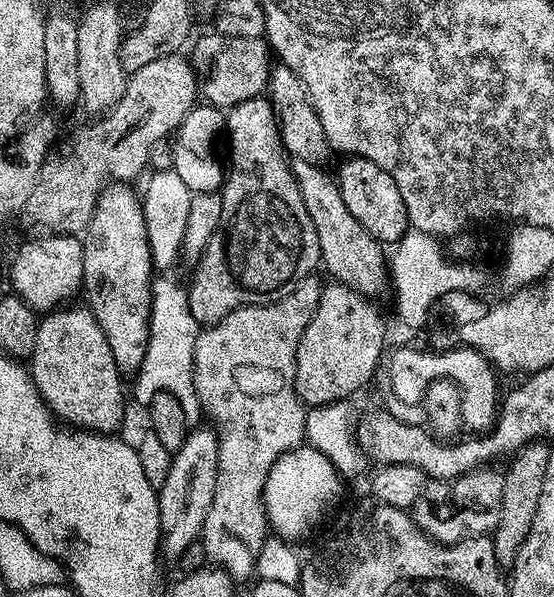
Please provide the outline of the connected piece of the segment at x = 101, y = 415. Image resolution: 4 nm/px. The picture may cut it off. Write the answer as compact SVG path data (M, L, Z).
M74 304L41 315L34 351L28 359L30 378L59 423L70 428L114 434L121 431L118 429L126 418L128 394L122 391L124 375L89 305L70 305Z

